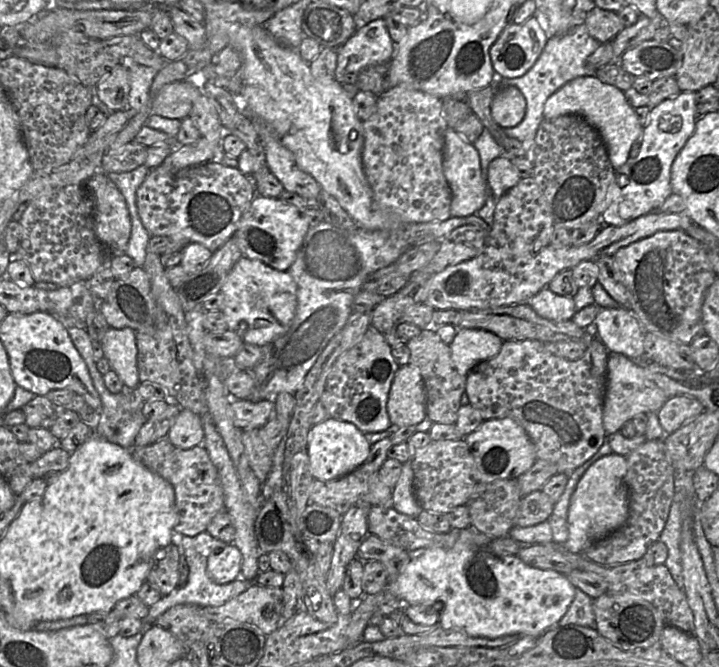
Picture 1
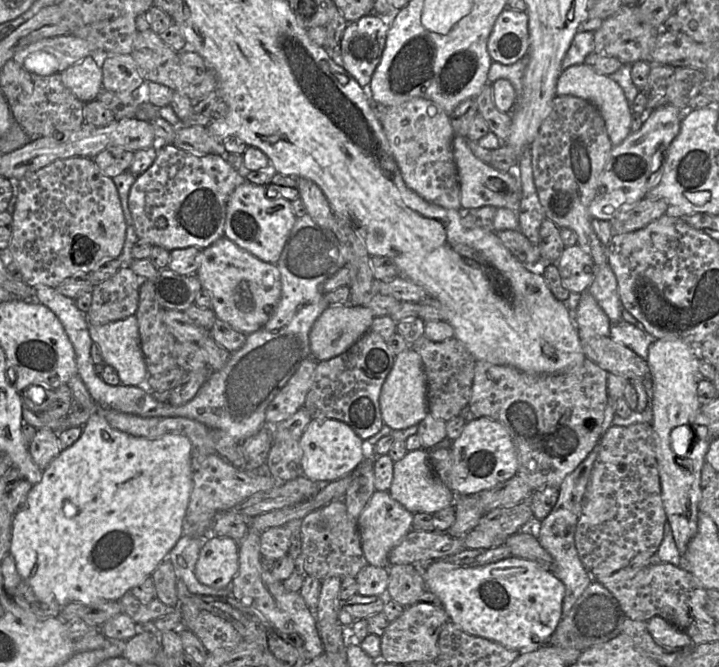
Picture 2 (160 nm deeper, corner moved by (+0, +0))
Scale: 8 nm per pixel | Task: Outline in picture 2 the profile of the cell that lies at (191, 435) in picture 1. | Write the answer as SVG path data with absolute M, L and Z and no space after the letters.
M78 374L74 375L66 385L72 393L73 400L77 401L83 409L89 410L91 415L83 426L79 439L67 449L60 451L42 470L41 481L32 486L24 506L13 516L9 553L15 560L18 573L30 585L35 594L45 602L57 602L64 606L70 602L90 604L118 601L132 587L151 576L182 536L183 519L192 489L192 444L186 436L180 434L165 434L158 439L150 440L112 428L102 417L101 410L91 398Z

